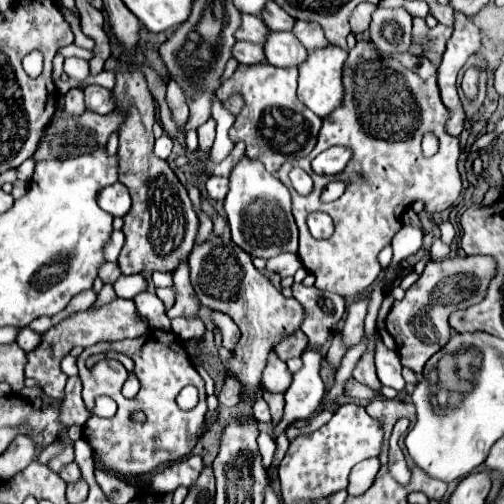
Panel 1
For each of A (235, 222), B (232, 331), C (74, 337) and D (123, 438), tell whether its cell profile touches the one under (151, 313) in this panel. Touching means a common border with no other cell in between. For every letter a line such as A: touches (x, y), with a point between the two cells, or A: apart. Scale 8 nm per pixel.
A: apart
B: apart
C: touches (135, 306)
D: touches (160, 328)

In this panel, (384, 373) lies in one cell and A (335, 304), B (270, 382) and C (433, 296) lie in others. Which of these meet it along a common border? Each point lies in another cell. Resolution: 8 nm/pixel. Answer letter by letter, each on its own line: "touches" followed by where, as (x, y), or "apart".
A: apart
B: apart
C: touches (400, 358)

